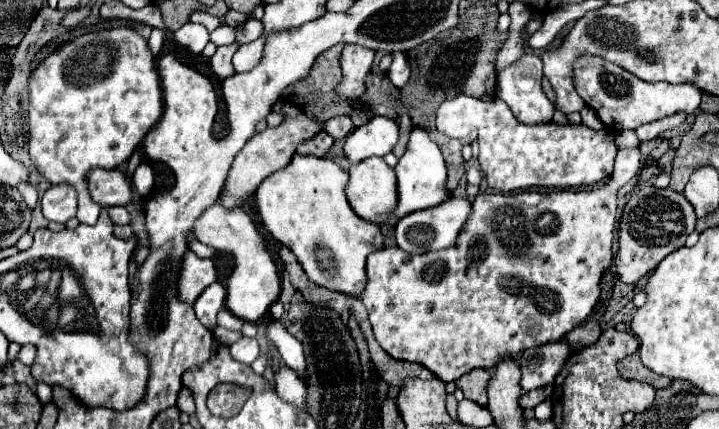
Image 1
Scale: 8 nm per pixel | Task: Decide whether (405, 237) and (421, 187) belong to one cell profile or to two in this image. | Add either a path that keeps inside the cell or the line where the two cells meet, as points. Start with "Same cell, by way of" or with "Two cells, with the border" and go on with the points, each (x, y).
Two cells, with the border (399, 218), (412, 214), (414, 211), (436, 207), (440, 203), (444, 204), (444, 201), (451, 199), (451, 196)

